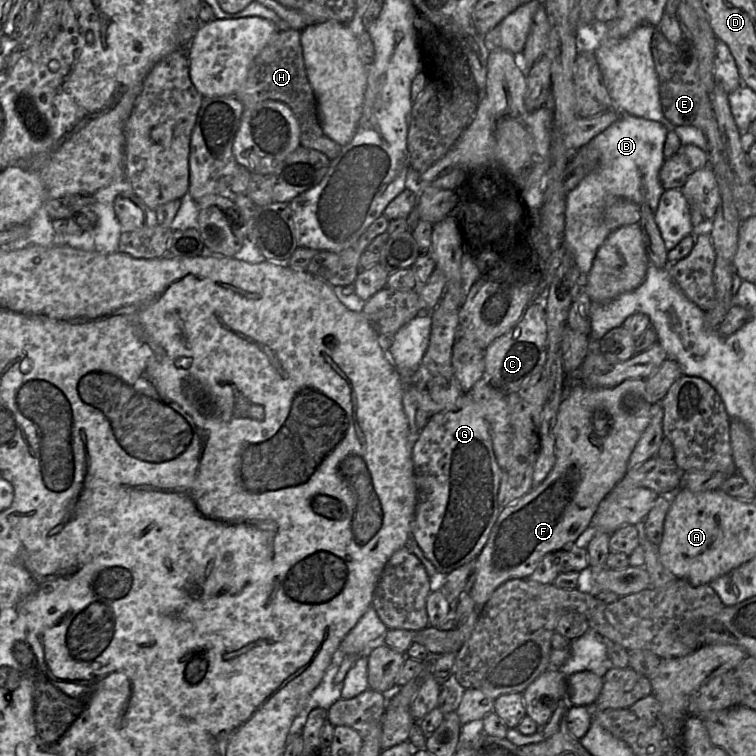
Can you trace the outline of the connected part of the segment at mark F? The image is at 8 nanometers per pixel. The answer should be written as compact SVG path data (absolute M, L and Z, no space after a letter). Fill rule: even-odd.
M579 369L572 374L569 374L570 383L568 391L565 394L565 397L559 407L559 411L557 414L556 424L553 430L555 436L555 455L556 455L556 462L549 473L549 475L544 479L544 481L534 487L530 492L526 495L515 501L514 503L508 505L507 507L503 508L500 511L500 514L492 528L492 531L489 535L488 541L483 548L482 552L478 556L476 560L476 569L477 569L477 576L471 590L471 596L475 602L474 610L470 613L467 617L465 622L457 626L457 628L452 630L440 630L438 628L428 626L422 630L415 631L413 641L423 645L428 651L431 653L432 656L439 656L446 653L457 653L462 645L469 639L479 616L479 613L485 603L490 599L493 592L504 582L512 579L528 579L530 575L534 572L537 568L541 560L545 555L548 553L555 553L558 552L576 542L584 542L584 540L589 536L592 531L592 518L598 509L600 502L615 488L615 486L623 479L625 474L628 471L628 461L629 458L640 440L642 434L644 433L645 429L647 428L651 414L652 414L652 404L647 401L646 398L646 380L641 378L631 378L623 381L619 385L610 388L590 388L582 385L579 382Z

